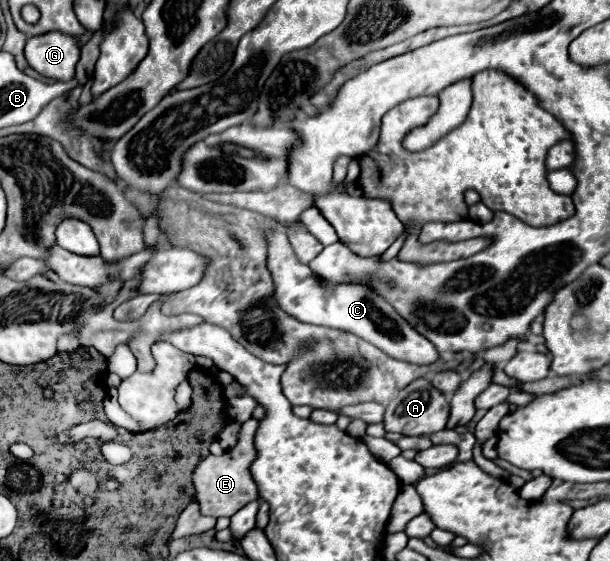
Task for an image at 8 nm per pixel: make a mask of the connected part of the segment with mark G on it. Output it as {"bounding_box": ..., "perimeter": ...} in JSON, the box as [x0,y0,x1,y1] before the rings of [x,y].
{"bounding_box":[24,31,80,81],"perimeter":[[[50,31],[30,37],[24,55],[30,67],[40,75],[68,81],[74,77],[74,67],[80,59],[80,47],[76,47],[76,39],[72,39],[70,35]]]}

